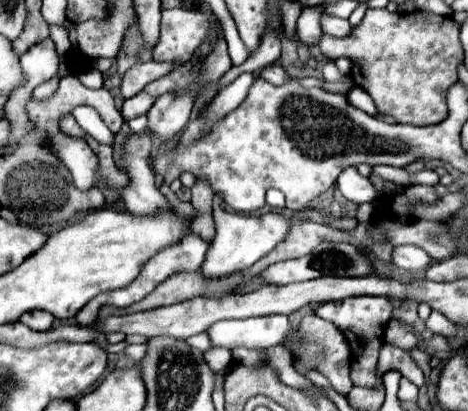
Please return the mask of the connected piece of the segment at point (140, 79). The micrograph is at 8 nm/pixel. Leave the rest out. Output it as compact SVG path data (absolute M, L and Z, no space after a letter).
M149 61L149 63L137 63L133 65L121 81L121 95L125 99L137 95L139 91L143 91L143 87L159 77L163 77L167 71L171 71L173 65L167 63L157 63L157 61Z

